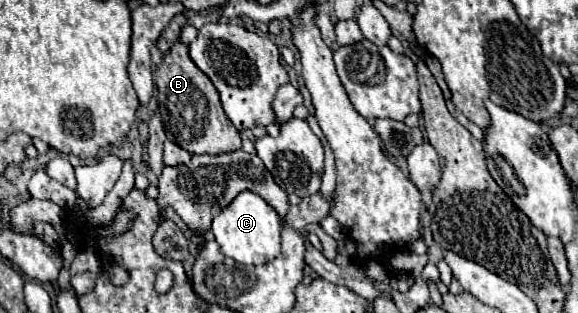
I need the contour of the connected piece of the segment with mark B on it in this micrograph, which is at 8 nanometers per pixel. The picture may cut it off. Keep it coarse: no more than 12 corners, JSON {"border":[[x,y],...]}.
{"border":[[175,41],[157,65],[169,141],[193,155],[241,149],[211,79]]}

